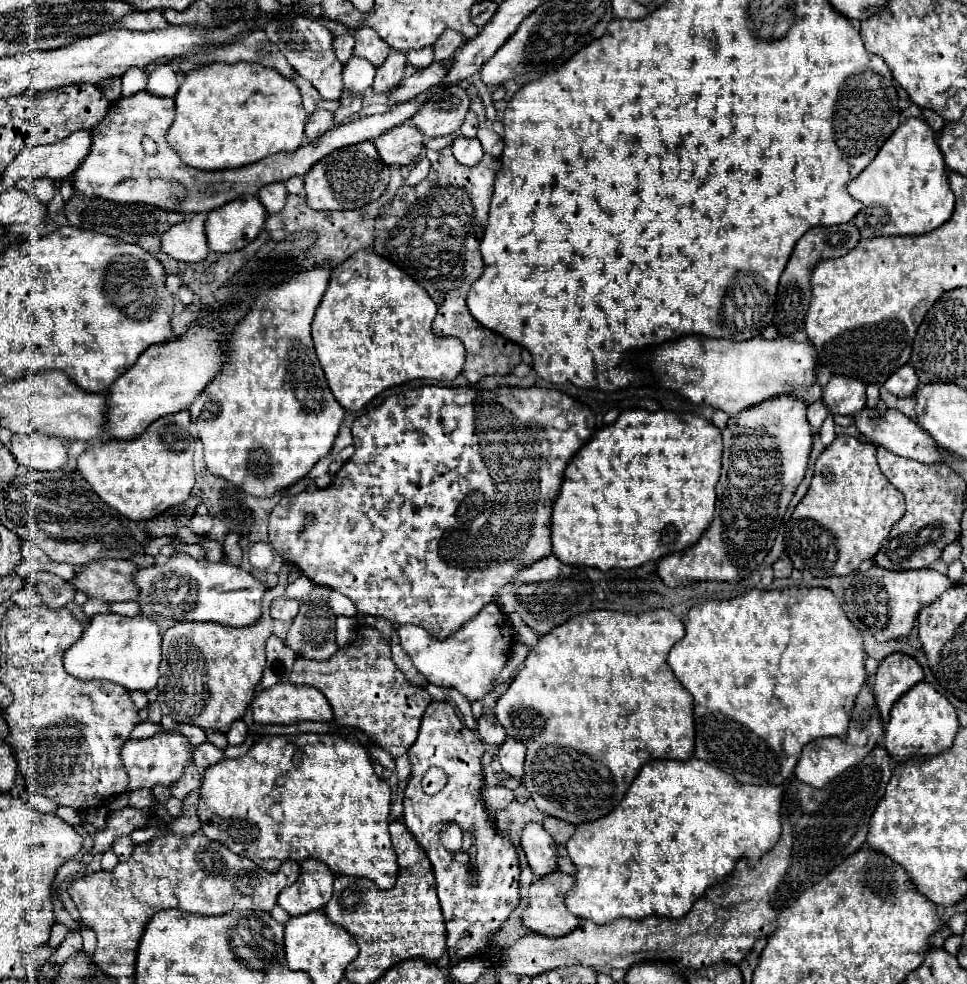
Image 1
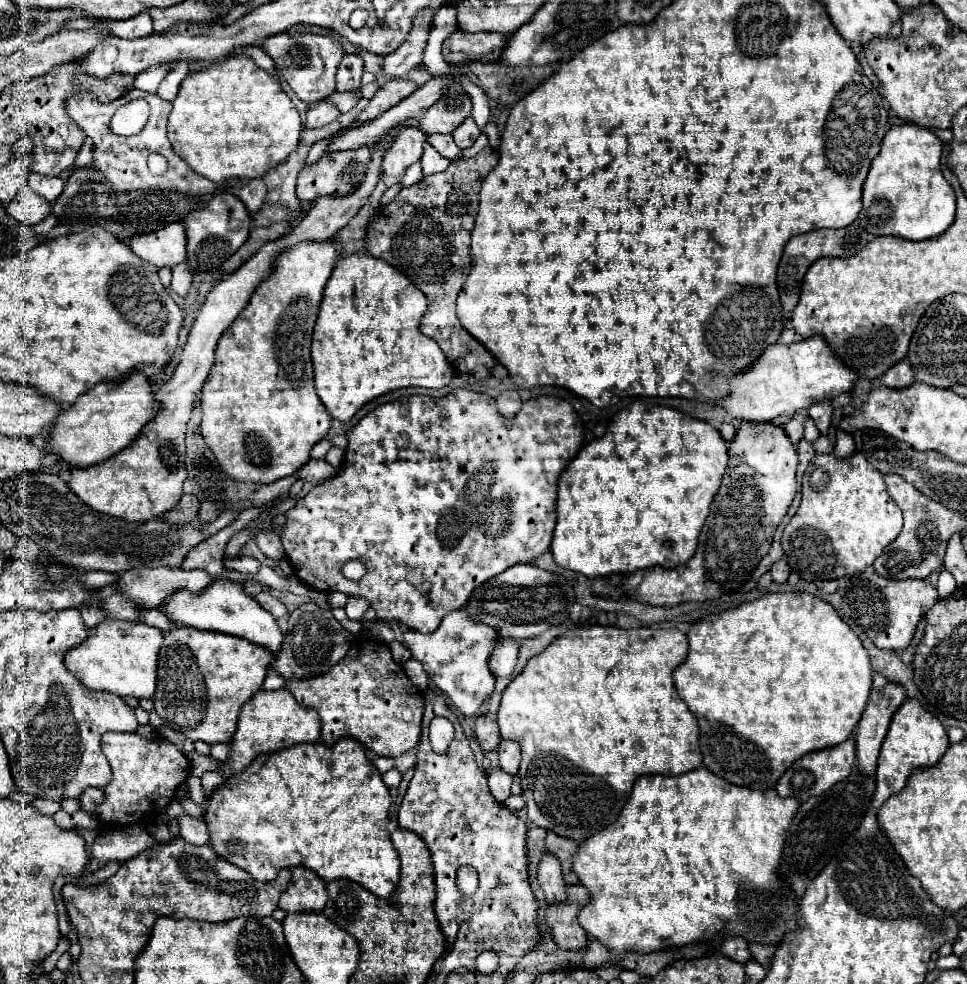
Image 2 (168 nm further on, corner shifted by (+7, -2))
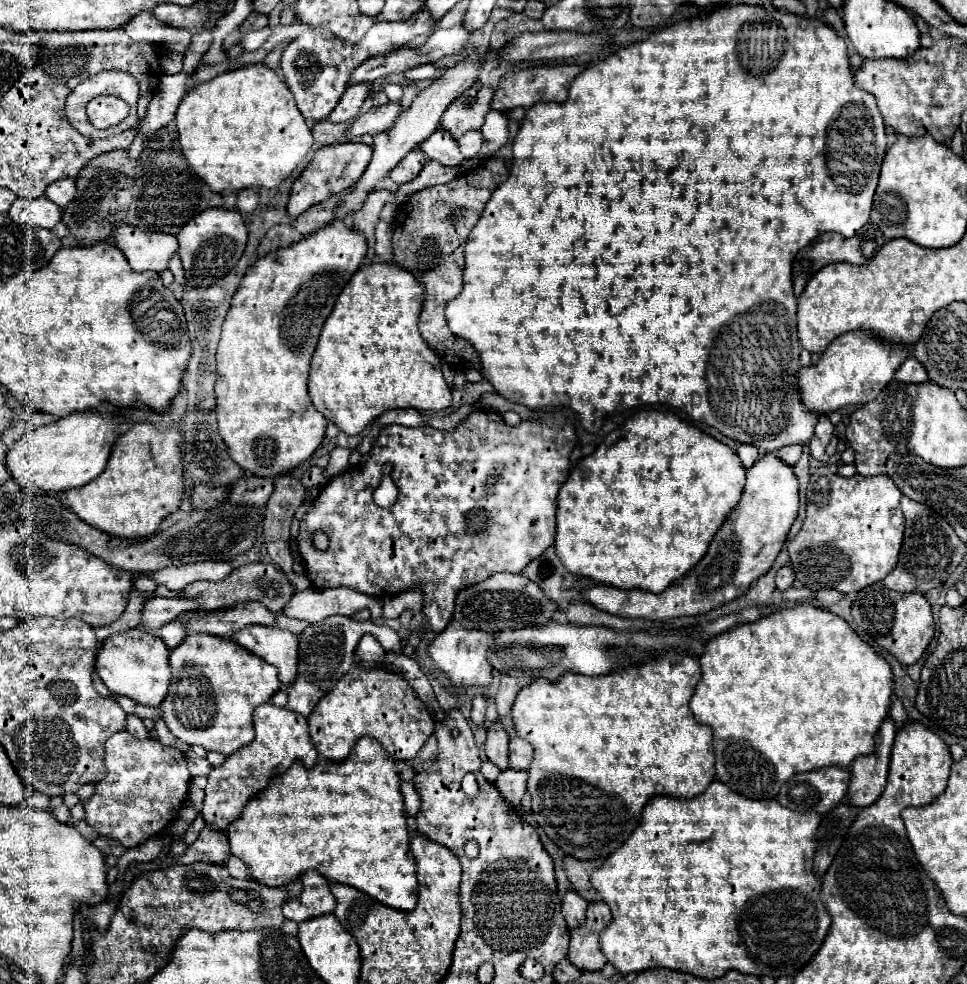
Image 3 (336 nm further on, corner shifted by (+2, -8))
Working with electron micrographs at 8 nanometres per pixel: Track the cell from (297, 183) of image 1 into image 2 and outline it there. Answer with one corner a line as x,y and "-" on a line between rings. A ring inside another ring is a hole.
331,135
327,138
324,138
312,146
312,148
307,156
305,165
311,165
311,164
315,163
324,155
324,152
328,146
328,144
330,144
331,142
334,141
334,136
333,137
332,136
333,135

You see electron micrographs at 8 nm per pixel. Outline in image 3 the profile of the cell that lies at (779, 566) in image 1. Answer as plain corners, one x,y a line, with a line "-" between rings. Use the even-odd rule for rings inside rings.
782,566
780,570
778,570
778,574
776,574
776,588
778,590
788,590
790,586
792,586
792,582
794,582
794,572
792,572
792,568
790,566

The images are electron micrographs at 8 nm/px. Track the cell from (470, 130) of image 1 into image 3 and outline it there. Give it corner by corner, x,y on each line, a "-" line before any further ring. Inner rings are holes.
472,130
472,132
466,132
466,134
458,140
458,144
460,144
460,152
462,152
464,158
474,158
474,156
478,156
478,152
480,152
482,136
480,136
478,130

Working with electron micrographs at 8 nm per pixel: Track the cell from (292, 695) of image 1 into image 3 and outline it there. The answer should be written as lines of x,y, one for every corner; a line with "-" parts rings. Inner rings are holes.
266,702
254,710
254,730
256,738
250,744
236,750
226,758
222,766
212,768
212,772
208,774
202,816
216,830
226,830
228,824
240,816
242,806
248,802
248,798
264,790
268,786
268,780
274,778
274,774
282,774
284,770
288,770
294,760
304,760
306,768
312,768
318,760
318,752
308,736
306,718
298,712

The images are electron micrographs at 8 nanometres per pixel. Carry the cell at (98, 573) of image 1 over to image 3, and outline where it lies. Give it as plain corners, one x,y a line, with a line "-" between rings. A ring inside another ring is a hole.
252,562
246,566
236,568
226,580
220,582
208,582
208,580
196,580
194,584
188,584
184,590
178,592
178,596
194,600
198,604
200,610
218,610
224,606
234,606
238,602
246,602
246,600
258,600
262,602
268,610
272,612
280,612
282,606
288,602
288,598
292,596
292,588
288,584
288,578
284,576
284,572
276,570
276,566
268,564
268,562

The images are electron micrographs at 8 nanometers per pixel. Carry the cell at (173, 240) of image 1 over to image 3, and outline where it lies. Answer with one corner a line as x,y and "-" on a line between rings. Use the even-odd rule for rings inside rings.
120,224
120,228
116,230
116,234
112,238
114,238
114,244
124,252
124,256
128,258
130,266
136,272
146,272
146,270
164,272
168,268
168,262
174,256
174,252
178,252
176,236
168,236
168,234
160,234
160,232
142,232
130,224

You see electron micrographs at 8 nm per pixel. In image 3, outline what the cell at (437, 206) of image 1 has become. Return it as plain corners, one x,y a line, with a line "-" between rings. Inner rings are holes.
488,158
482,160
476,168
470,172
460,174
448,184
438,184
432,188
424,188
416,194
412,194
402,206
394,220
394,234
392,234
392,246
394,246
394,262
406,270
410,270
416,280
426,290
426,306
420,316
420,334
422,338
436,348
436,352
450,362
450,368
456,372
466,370
482,370
478,352
466,342
458,340
446,324
444,310
446,304
456,298
462,288
462,268
464,268
464,244
468,240
470,230
478,222
484,204
492,196
492,192
508,178
508,168
502,158

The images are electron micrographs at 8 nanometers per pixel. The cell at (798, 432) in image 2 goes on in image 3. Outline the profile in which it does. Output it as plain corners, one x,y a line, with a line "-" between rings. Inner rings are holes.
788,444
788,446
780,448
780,450
776,452
776,456
782,458
786,464
794,466
794,464
800,460
800,456
802,456
802,446
800,446
800,444

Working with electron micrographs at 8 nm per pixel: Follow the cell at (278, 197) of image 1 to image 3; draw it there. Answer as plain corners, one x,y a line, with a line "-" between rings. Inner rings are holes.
248,188
248,190
240,190
238,192
238,204
236,208
242,212
242,214
252,214
258,206
258,192

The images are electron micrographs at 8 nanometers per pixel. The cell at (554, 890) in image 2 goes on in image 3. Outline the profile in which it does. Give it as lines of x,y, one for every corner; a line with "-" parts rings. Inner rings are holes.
568,890
562,900
562,916
568,922
568,928
576,928
586,918
586,900
580,898
574,890

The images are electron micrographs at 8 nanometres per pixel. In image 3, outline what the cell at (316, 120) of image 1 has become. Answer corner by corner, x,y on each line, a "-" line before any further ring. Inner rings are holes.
356,84
356,86
346,88
344,96
342,96
342,98
340,98
340,102
336,104
336,108
330,112
328,120
330,120
330,122
334,122
334,124
352,120
352,118
358,114
358,110
360,110
362,102
366,100
368,92
370,92
370,86
368,86
368,84

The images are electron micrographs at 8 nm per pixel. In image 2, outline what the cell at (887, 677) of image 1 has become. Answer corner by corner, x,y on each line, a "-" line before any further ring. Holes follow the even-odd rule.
889,682
883,690
873,690
869,704
855,728
855,750
857,750
857,768
863,774
873,776
877,768
879,750
883,738
889,730
889,722
895,710
905,702
905,688

